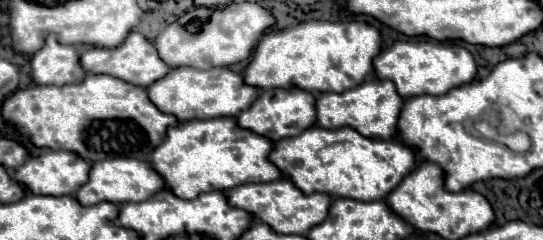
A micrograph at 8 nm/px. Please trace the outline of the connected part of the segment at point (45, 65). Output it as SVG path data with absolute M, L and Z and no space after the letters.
M55 34L47 36L47 44L33 54L31 70L37 84L79 84L85 70L79 64L79 50L73 44L61 44Z

